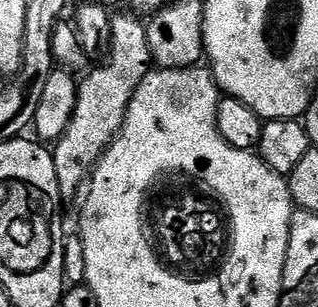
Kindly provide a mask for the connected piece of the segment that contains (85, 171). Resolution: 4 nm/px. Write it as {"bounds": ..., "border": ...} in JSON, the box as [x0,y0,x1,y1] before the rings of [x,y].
{"bounds":[53,16,151,199],"border":[[[115,16],[111,20],[106,65],[100,66],[99,69],[91,68],[85,74],[87,77],[78,81],[78,98],[76,111],[72,111],[72,123],[68,123],[68,131],[64,131],[62,138],[53,142],[56,183],[63,198],[70,199],[78,188],[81,190],[87,184],[90,174],[94,172],[94,166],[124,127],[124,119],[128,115],[132,95],[136,95],[136,87],[140,87],[147,73],[151,72],[146,27],[141,20],[137,21],[137,16],[134,17]]]}

